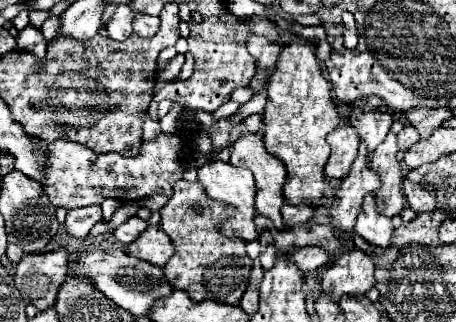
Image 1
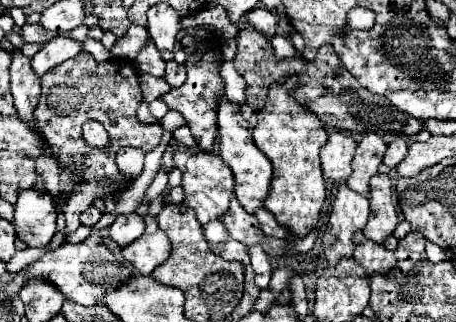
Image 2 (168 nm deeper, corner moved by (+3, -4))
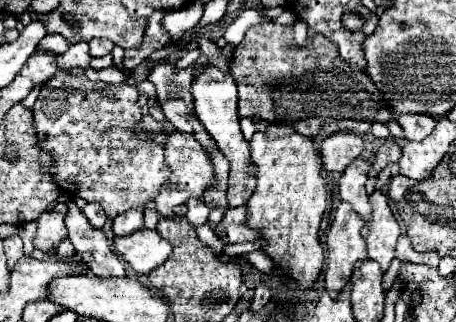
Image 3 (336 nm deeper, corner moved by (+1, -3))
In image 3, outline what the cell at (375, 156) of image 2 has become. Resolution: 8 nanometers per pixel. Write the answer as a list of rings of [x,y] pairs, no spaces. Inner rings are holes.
[[[359,158],[339,178],[341,200],[353,204],[355,212],[363,214],[365,220],[369,220],[369,216],[371,216],[371,202],[369,202],[369,196],[365,192],[365,182],[369,178],[369,168],[371,168],[371,162],[365,160],[365,158]]]

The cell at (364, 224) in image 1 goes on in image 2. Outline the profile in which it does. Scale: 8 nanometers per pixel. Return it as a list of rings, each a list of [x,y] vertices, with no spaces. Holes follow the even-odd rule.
[[[355,233],[355,261],[365,269],[367,275],[387,275],[393,271],[393,265],[397,265],[397,259],[391,251],[387,251],[383,245],[377,245],[363,237],[363,233]]]

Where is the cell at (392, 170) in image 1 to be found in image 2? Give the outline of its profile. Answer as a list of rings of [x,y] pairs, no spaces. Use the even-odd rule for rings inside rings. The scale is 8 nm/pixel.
[[[375,175],[371,177],[371,213],[369,221],[363,229],[363,235],[371,241],[383,245],[389,235],[393,235],[397,227],[397,211],[393,203],[391,179],[389,175]]]

